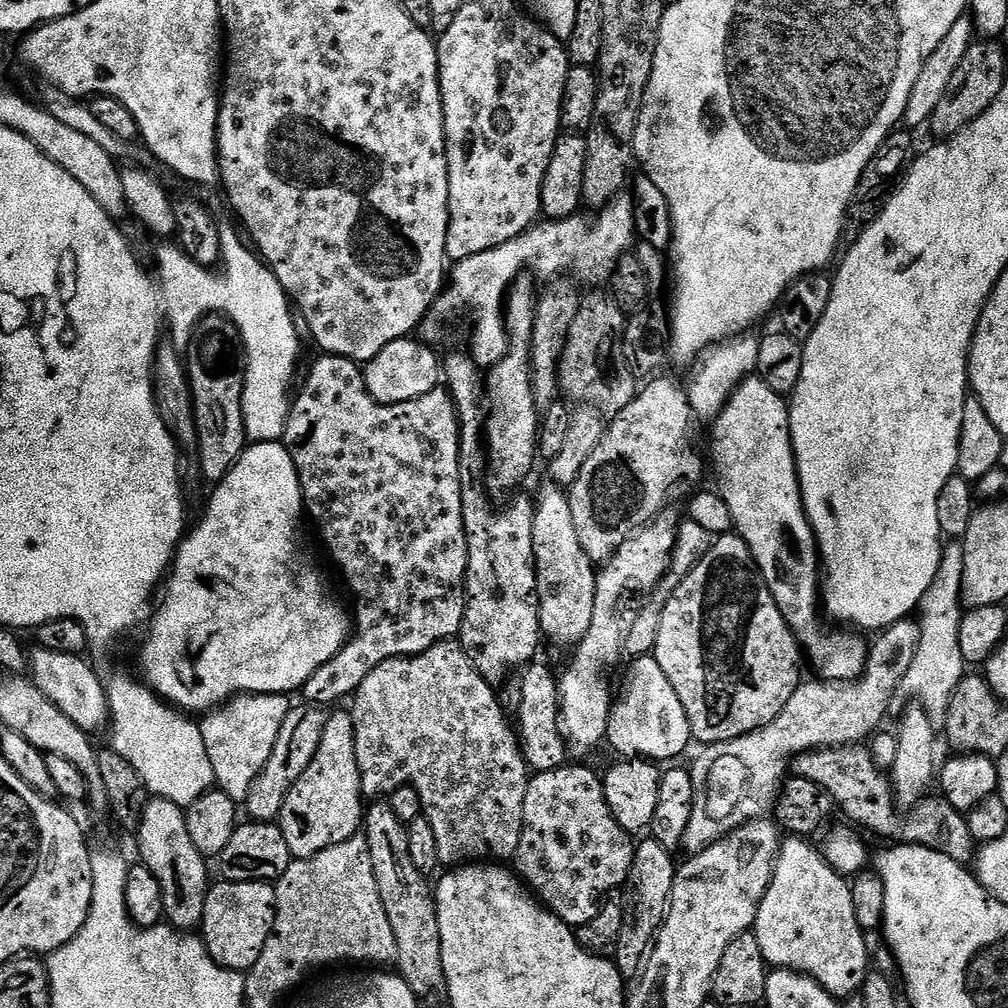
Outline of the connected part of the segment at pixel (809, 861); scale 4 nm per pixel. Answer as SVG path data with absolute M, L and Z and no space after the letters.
M788 838L780 845L780 854L776 858L776 869L772 872L772 881L766 890L766 894L762 898L762 902L758 906L758 914L756 915L756 923L754 931L758 938L758 946L762 946L762 954L764 961L773 969L788 968L791 972L803 972L809 976L811 980L816 980L824 987L829 994L837 998L847 998L857 995L864 987L864 980L870 971L868 965L868 944L866 934L858 926L858 918L854 918L854 898L852 897L852 885L845 877L841 876L827 863L823 855L819 851L816 852L811 848L809 841L804 838Z

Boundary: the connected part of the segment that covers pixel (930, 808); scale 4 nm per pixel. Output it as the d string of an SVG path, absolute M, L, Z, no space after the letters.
M864 746L846 748L816 748L813 752L804 752L790 765L791 771L802 778L810 778L830 794L837 809L845 812L853 825L865 828L876 836L885 836L888 842L899 842L904 846L920 844L923 848L938 850L946 858L968 866L978 855L978 845L970 834L970 826L965 813L954 810L942 798L925 798L911 809L909 816L896 812L896 794L892 790L892 781L880 773L876 760L864 749Z

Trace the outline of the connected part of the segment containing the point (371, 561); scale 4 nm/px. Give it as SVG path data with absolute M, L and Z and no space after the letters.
M317 355L316 365L308 372L308 381L300 392L300 397L293 399L288 414L288 425L282 434L283 443L296 463L300 475L300 485L304 491L304 506L309 517L316 519L320 527L320 536L328 547L334 563L340 567L344 580L350 591L356 595L356 612L354 608L354 635L341 648L339 654L330 658L317 672L304 683L302 695L312 706L329 706L339 700L351 697L362 686L366 674L382 662L399 656L417 656L430 650L436 644L451 641L459 637L462 618L466 610L466 574L468 573L468 539L464 529L464 507L462 490L464 485L460 475L460 417L456 415L456 403L443 387L435 388L422 398L402 402L401 404L380 404L368 392L361 365L346 356Z

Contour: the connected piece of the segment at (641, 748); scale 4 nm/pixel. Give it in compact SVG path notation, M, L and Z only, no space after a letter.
M655 655L638 656L631 663L624 676L624 685L618 688L618 695L614 700L608 723L607 743L612 743L620 754L627 754L632 758L653 762L672 760L675 756L682 755L688 744L693 743L686 710L682 702L678 702L678 694L674 694L670 678L662 674L662 666L658 666Z

